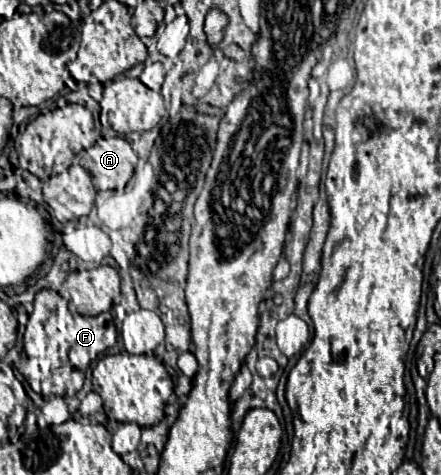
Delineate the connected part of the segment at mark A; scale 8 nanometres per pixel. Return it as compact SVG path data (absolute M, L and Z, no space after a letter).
M98 137L94 145L84 151L82 165L90 171L92 183L98 191L124 189L134 173L138 155L132 151L130 143L122 137L104 139Z

